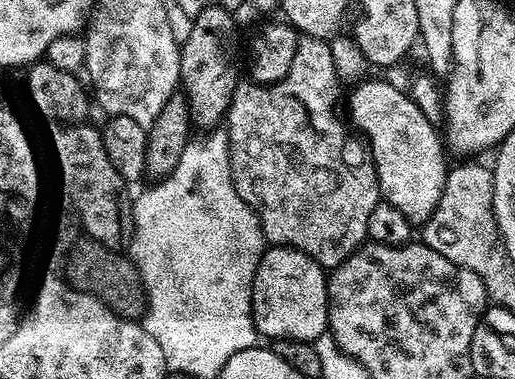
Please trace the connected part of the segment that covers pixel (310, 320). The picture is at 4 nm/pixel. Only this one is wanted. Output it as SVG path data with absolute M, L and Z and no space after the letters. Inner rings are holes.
M267 247L252 282L252 310L259 337L276 340L309 340L327 335L330 323L327 269L295 248Z

